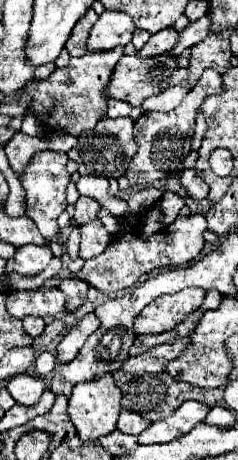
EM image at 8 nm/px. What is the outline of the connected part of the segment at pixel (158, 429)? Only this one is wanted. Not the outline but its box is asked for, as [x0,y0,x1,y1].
[139,402,211,444]

